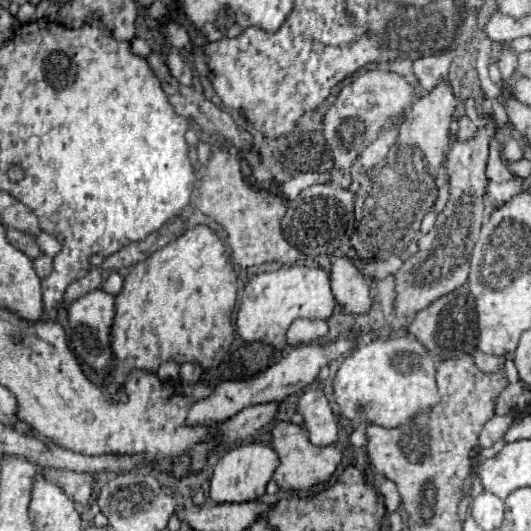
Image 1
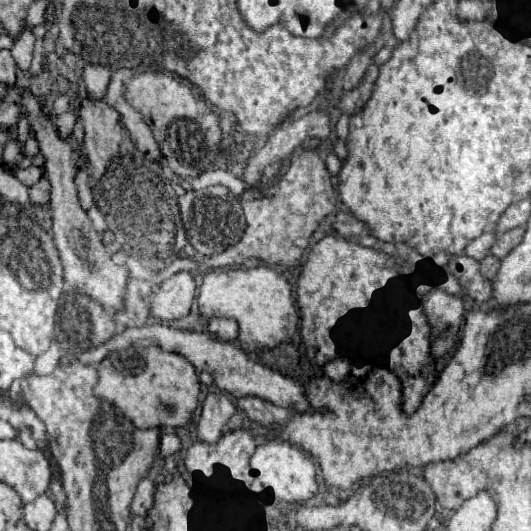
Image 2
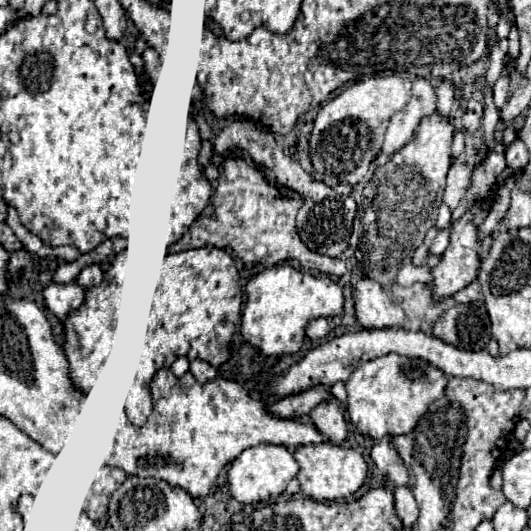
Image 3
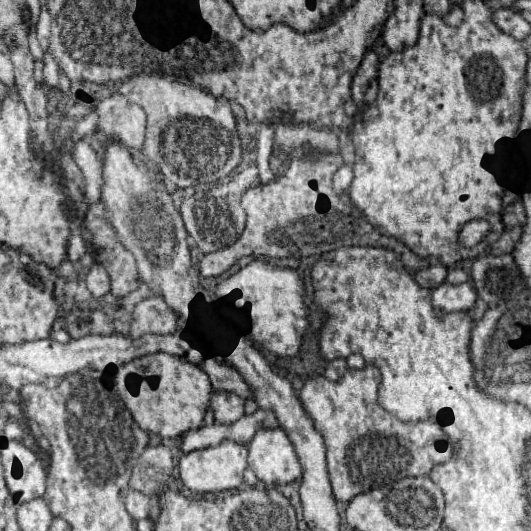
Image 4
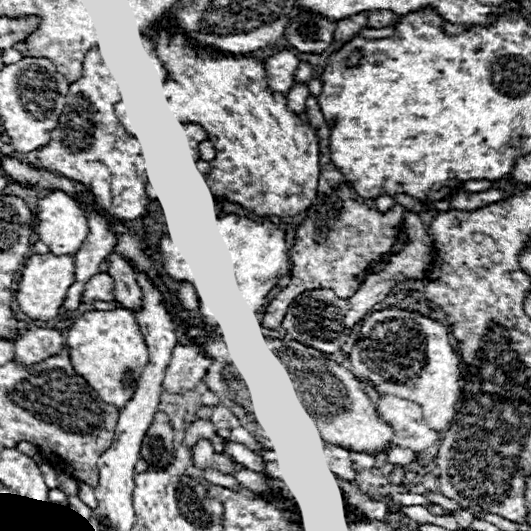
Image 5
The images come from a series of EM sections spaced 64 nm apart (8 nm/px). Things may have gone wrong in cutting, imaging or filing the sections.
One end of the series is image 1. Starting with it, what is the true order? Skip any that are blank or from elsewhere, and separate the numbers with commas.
1, 2, 3, 5, 4

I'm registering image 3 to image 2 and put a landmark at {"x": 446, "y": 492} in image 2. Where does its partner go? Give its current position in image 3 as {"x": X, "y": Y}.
{"x": 102, "y": 497}

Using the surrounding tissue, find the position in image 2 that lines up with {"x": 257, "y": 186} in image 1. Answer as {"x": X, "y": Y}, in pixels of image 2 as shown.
{"x": 273, "y": 186}

